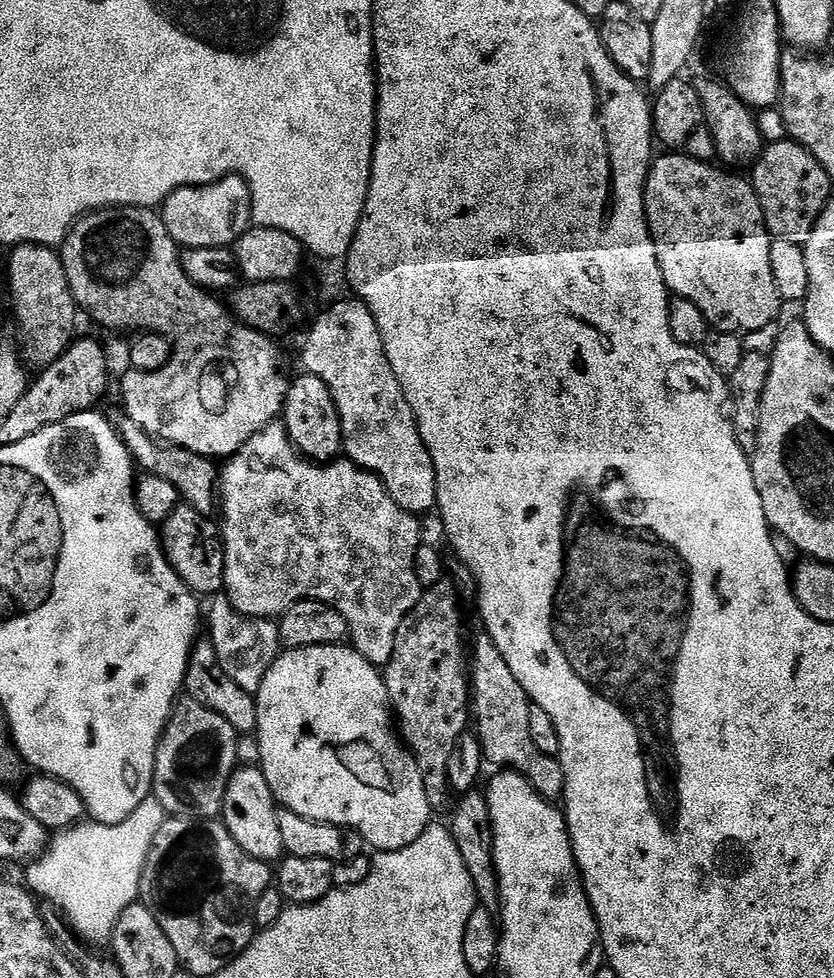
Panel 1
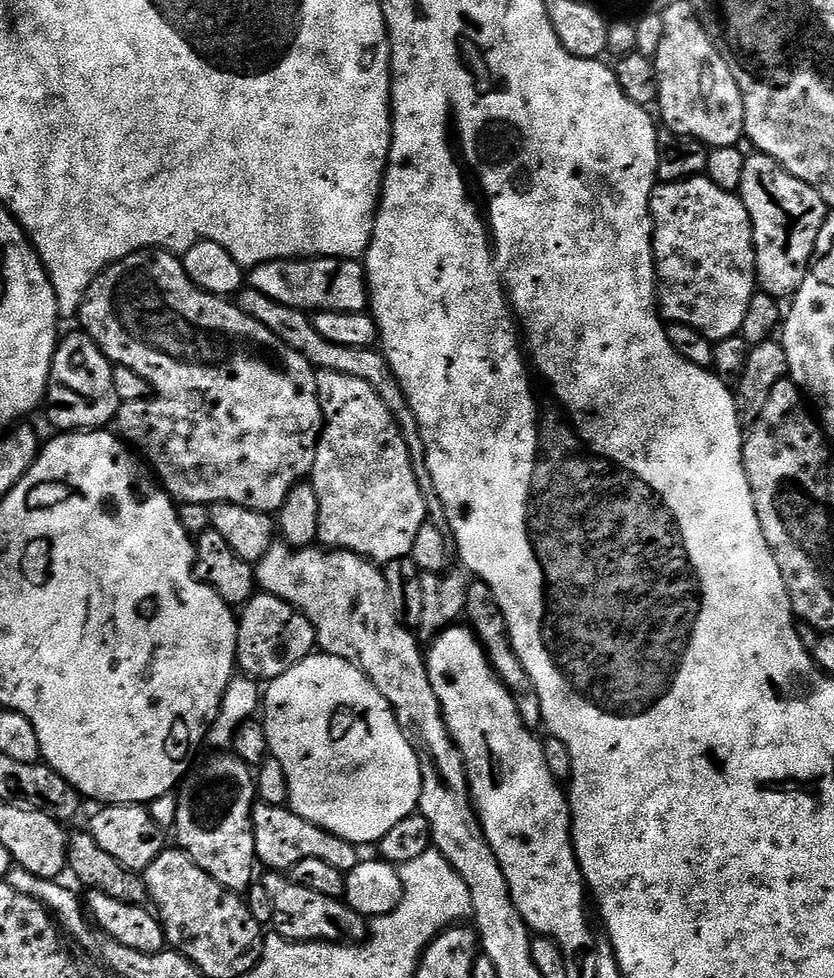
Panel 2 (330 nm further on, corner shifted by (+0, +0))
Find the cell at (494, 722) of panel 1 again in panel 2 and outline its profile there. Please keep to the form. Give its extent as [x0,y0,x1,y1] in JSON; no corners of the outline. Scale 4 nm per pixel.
[464,579,542,729]

